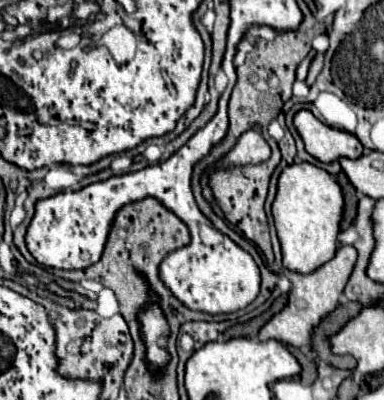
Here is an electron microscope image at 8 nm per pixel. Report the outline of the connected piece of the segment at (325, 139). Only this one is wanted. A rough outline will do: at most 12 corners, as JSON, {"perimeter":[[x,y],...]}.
{"perimeter":[[296,112],[294,126],[306,152],[320,162],[358,158],[354,134]]}

